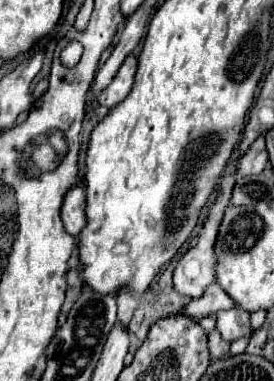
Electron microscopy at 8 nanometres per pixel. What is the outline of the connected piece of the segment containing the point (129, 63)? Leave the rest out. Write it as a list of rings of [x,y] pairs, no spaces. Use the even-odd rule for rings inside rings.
[[[127,56],[125,62],[121,64],[119,72],[115,74],[115,78],[111,80],[111,84],[99,92],[97,102],[105,108],[113,108],[115,104],[119,104],[121,100],[127,98],[127,94],[133,88],[135,82],[135,72],[137,72],[137,58],[135,56]]]

